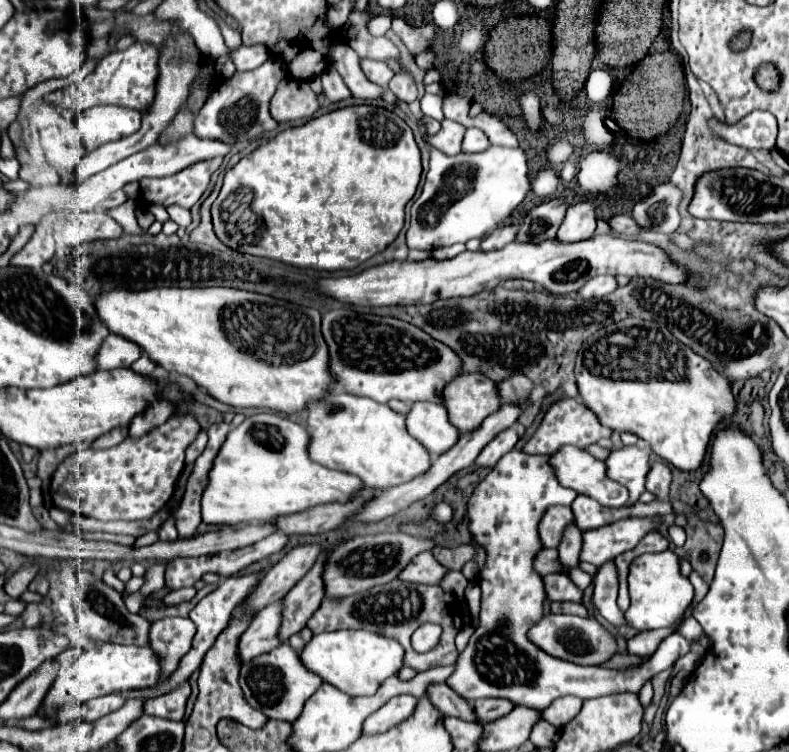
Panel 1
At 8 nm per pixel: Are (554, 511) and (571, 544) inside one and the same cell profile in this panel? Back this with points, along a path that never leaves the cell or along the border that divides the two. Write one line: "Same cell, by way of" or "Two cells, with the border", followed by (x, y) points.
Two cells, with the border (557, 549), (563, 539), (565, 530), (570, 525), (575, 524)

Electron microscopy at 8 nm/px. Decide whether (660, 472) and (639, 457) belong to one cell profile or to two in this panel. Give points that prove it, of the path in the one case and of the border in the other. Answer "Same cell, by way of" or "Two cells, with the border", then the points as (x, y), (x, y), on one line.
Two cells, with the border (646, 490), (645, 484), (647, 474), (651, 471), (653, 460)

